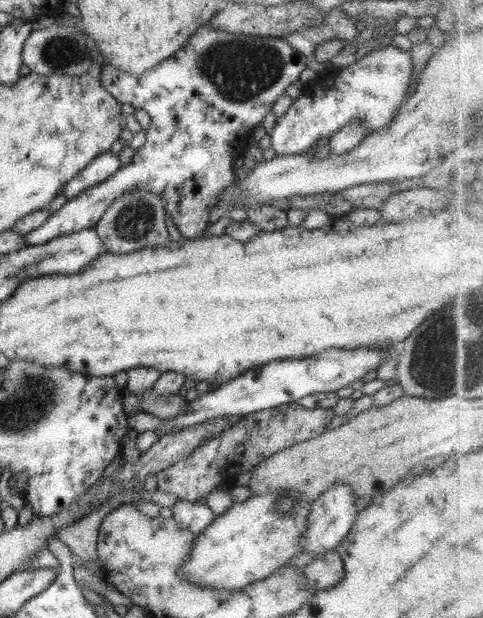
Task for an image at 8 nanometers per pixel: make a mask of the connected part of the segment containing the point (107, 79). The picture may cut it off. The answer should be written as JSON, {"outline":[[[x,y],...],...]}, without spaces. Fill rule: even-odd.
{"outline":[[[202,26],[196,29],[180,50],[144,74],[128,74],[103,64],[98,75],[102,86],[118,102],[131,104],[151,116],[150,125],[145,129],[145,145],[136,149],[131,162],[123,164],[113,177],[97,186],[90,186],[76,198],[68,199],[60,210],[51,214],[44,225],[24,234],[26,242],[29,246],[40,245],[63,234],[86,228],[95,229],[112,202],[130,191],[148,191],[164,201],[165,214],[170,216],[182,238],[202,238],[218,197],[236,181],[235,161],[243,157],[244,150],[249,148],[254,128],[262,123],[274,102],[285,94],[286,88],[299,80],[302,70],[307,68],[307,59],[302,52],[286,42],[286,37],[232,34],[226,30]]]}

